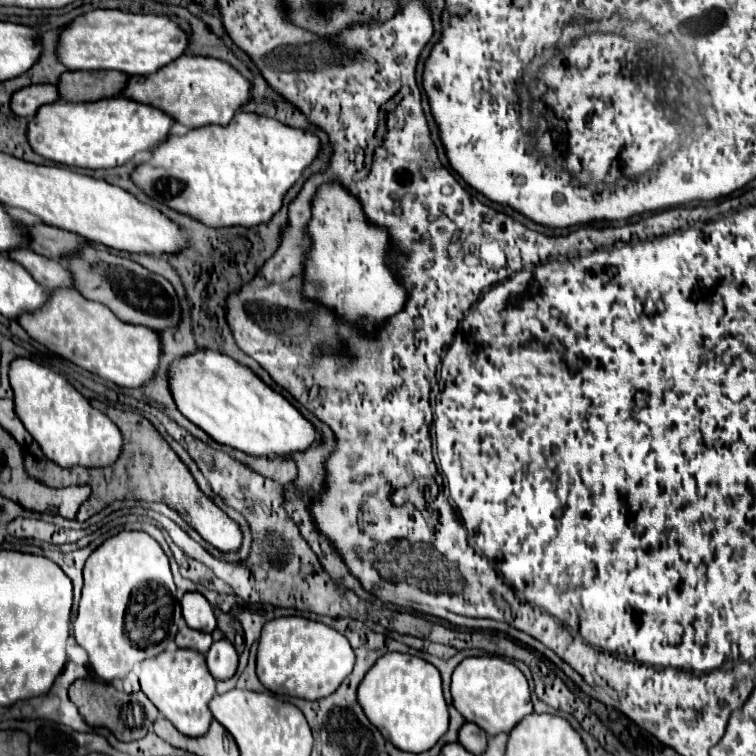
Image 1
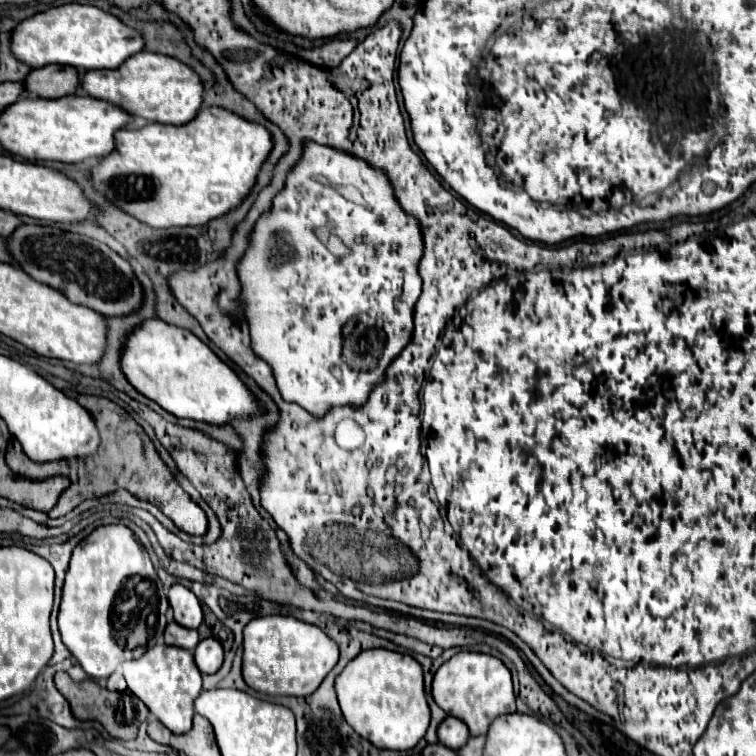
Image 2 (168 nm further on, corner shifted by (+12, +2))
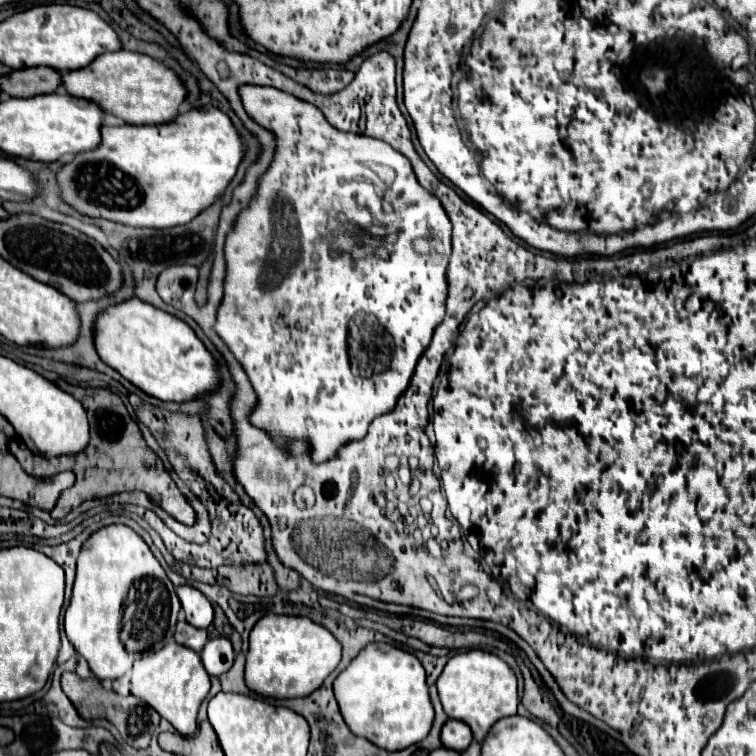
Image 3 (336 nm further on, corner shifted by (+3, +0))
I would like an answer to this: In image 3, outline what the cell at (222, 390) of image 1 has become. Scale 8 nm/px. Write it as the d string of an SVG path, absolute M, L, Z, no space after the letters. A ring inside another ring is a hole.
M129 298L97 314L93 342L99 358L107 366L159 400L183 402L217 388L215 360L195 332L183 320L139 298Z

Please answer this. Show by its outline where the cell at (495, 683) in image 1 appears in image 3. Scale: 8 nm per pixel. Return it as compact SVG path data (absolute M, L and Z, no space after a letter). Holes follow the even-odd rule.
M469 650L453 656L437 678L437 690L445 714L465 722L477 742L485 738L485 732L489 732L497 720L517 714L517 678L499 656L485 650Z

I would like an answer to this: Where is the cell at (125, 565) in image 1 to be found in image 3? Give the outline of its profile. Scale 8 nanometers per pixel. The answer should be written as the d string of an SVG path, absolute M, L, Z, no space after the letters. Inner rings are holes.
M111 524L93 532L81 548L63 628L99 680L129 675L131 681L133 662L139 654L153 654L173 642L179 610L175 586L145 540L125 524ZM131 644L135 644L135 650L127 648Z

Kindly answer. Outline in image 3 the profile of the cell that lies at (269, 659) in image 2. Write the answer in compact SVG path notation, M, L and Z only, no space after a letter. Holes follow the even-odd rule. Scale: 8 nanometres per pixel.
M263 616L251 630L245 664L245 684L267 698L301 698L317 690L341 660L335 636L305 616Z

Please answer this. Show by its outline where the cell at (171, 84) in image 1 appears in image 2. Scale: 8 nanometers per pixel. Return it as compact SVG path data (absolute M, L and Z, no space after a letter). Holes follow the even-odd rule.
M152 52L134 54L120 70L92 70L84 74L84 92L104 98L132 116L142 116L160 124L186 124L200 112L204 104L202 78L184 62Z

